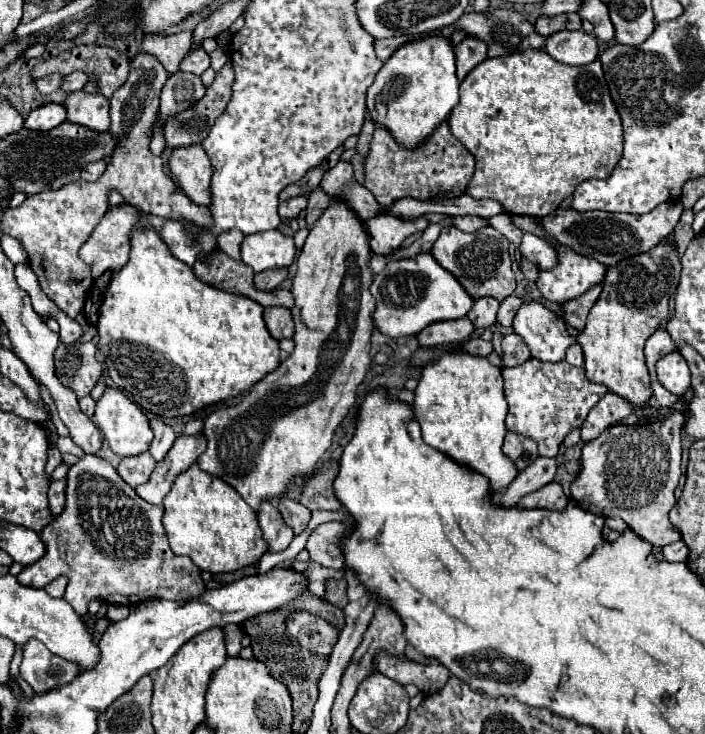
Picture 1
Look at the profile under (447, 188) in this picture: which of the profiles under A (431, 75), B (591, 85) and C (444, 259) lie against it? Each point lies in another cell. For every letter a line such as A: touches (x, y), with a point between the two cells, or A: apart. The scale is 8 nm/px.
A: touches (403, 147)
B: touches (466, 149)
C: apart

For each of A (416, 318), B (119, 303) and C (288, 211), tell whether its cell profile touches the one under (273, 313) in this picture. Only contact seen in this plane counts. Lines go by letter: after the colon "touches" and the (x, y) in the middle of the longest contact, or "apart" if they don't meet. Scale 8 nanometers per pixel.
A: apart
B: touches (266, 327)
C: apart

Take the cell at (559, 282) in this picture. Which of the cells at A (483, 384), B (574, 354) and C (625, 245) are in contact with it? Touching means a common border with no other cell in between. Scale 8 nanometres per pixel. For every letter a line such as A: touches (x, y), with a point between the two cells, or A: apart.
A: apart
B: apart
C: touches (585, 256)

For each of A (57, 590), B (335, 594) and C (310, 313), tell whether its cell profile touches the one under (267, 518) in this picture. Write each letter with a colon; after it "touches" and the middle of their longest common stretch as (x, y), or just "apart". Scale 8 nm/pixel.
A: apart
B: apart
C: touches (262, 502)

